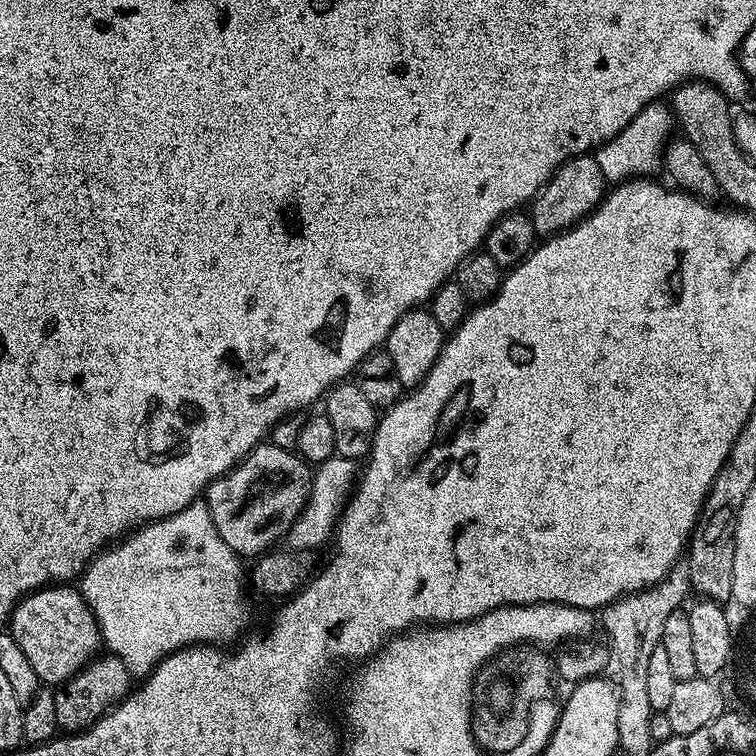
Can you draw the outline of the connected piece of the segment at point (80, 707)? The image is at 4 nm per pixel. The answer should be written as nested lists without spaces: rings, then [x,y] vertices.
[[[104,654],[93,659],[81,672],[55,689],[54,705],[59,731],[64,734],[83,732],[85,728],[101,720],[107,712],[111,712],[120,701],[125,700],[133,684],[133,676],[116,656]]]

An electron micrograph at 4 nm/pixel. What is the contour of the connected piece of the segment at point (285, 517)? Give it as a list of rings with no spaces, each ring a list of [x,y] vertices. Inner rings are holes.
[[[261,442],[225,476],[213,480],[206,489],[206,503],[210,518],[226,546],[241,558],[259,557],[267,553],[275,540],[285,539],[286,530],[298,518],[308,496],[310,468],[295,451],[280,448],[271,442]]]

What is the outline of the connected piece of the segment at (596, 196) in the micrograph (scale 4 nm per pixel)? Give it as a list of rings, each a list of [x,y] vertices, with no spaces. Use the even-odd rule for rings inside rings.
[[[595,155],[572,156],[552,175],[531,201],[530,215],[537,237],[547,238],[571,228],[585,216],[589,216],[600,205],[605,195],[606,181]]]

